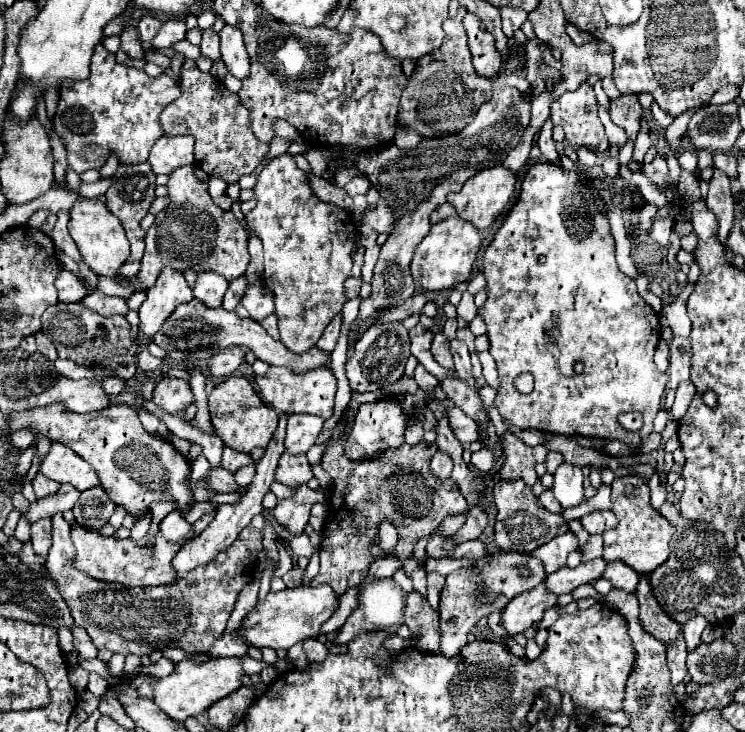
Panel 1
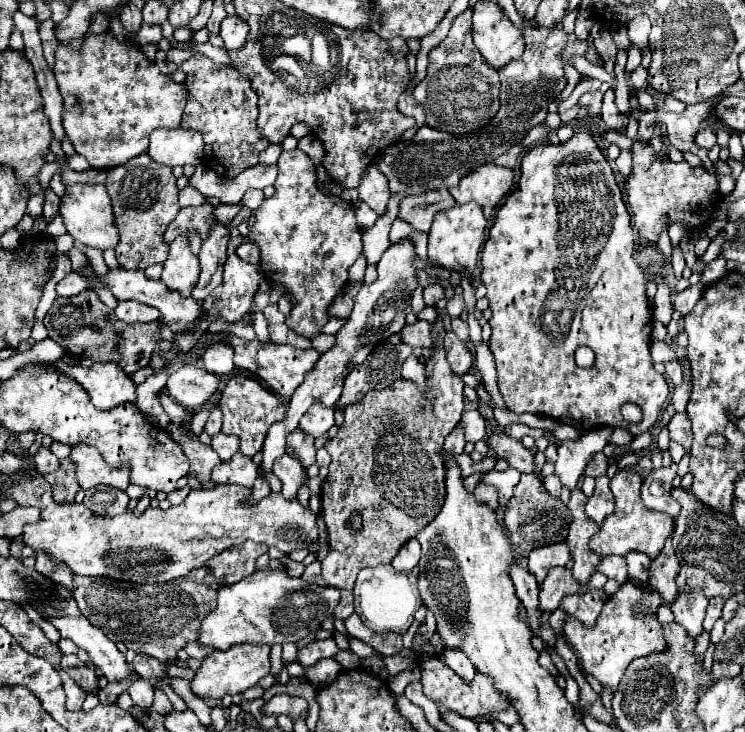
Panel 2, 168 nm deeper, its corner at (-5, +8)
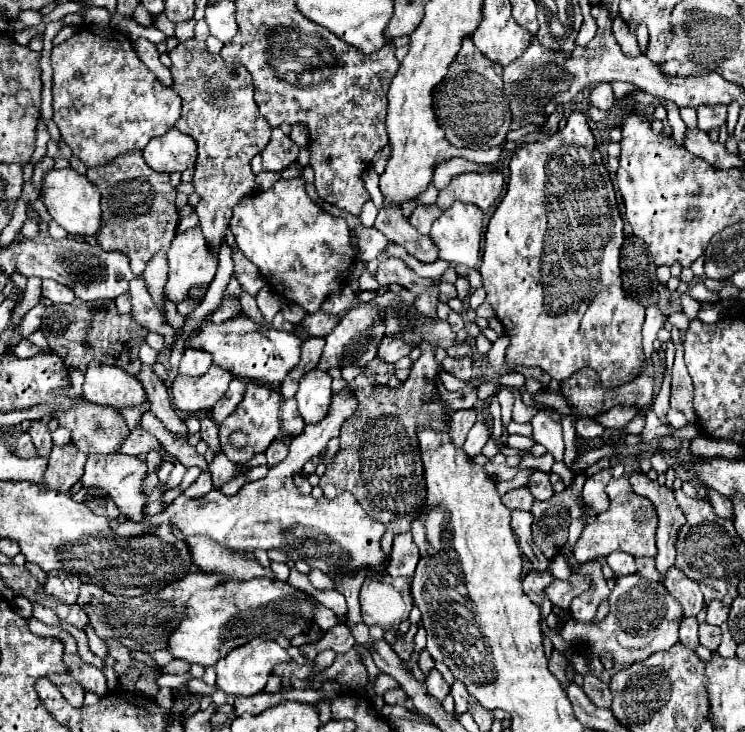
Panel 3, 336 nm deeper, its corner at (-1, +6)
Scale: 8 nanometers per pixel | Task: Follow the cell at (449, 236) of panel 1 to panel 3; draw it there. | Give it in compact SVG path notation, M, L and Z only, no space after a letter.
M453 203L453 207L445 209L443 215L433 223L429 233L435 247L439 249L439 259L451 265L467 265L473 269L477 269L481 261L479 257L481 235L483 235L483 211L469 203Z

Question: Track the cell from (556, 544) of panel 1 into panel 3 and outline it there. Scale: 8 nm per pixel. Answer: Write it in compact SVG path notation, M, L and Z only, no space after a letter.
M547 567L545 571L529 571L527 575L525 575L525 579L523 579L523 591L529 595L529 599L533 601L533 603L537 603L539 607L541 607L541 615L543 615L543 619L549 615L549 611L551 611L551 601L545 597L545 587L553 581L555 577L553 577L553 573L551 573L551 569Z

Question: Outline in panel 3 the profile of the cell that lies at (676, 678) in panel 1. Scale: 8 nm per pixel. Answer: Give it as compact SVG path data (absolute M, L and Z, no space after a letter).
M671 567L665 575L663 585L667 591L681 603L685 617L695 617L703 609L703 595L699 589L699 583L689 579L685 573L681 573L677 567Z

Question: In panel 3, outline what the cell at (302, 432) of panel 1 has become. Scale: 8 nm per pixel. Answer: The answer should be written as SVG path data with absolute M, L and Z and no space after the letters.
M321 369L309 371L299 383L295 399L299 403L299 413L303 421L307 425L319 423L327 415L331 403L331 375Z

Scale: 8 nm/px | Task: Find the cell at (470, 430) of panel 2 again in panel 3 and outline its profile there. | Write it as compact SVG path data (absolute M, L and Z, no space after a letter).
M477 421L477 423L471 427L469 435L467 435L467 441L465 441L465 447L463 447L465 453L467 453L469 457L481 453L483 445L489 441L489 437L491 437L491 433L489 433L487 425L481 423L481 421Z

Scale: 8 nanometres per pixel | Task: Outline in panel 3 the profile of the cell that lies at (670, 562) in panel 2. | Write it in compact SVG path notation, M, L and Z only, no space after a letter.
M631 473L629 481L633 491L641 497L647 497L659 515L657 527L659 553L655 557L655 567L663 577L669 571L669 567L675 565L675 541L679 529L685 525L685 515L681 513L673 497L673 491L667 485L659 485L657 481L647 479L643 473Z

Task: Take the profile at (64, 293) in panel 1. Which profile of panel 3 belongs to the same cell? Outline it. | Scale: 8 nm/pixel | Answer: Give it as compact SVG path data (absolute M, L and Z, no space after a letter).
M43 279L43 295L47 299L51 299L55 305L59 305L59 303L71 303L75 299L75 293L73 293L71 287L61 285L61 283L53 281L53 279Z

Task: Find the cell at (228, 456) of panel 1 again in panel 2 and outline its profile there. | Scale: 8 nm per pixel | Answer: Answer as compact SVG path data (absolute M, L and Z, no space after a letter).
M217 433L217 435L213 435L211 447L217 451L217 455L221 457L221 461L229 461L229 457L239 449L239 439L233 437L233 435Z

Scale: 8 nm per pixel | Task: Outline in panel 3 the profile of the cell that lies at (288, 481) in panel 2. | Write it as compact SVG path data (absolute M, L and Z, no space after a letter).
M275 439L275 441L269 445L269 449L265 451L265 455L267 455L267 465L273 467L273 465L277 465L279 461L285 459L285 455L287 455L287 445L285 445L281 439Z

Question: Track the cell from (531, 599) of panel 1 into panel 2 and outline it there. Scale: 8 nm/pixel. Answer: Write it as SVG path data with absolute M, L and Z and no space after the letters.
M565 567L561 569L551 569L549 575L545 577L541 589L539 589L539 601L543 611L555 611L563 597L573 595L579 591L579 581L567 571Z

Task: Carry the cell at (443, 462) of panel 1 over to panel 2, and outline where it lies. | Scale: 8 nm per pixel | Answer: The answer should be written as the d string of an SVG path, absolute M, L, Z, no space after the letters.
M457 425L451 433L449 433L449 437L445 439L445 445L443 445L443 449L447 451L447 453L453 453L455 457L457 455L461 455L463 453L463 447L465 447L465 437L463 437L463 427L461 425Z

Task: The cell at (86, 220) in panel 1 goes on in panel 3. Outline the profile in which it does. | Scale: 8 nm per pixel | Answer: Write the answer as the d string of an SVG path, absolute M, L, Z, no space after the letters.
M71 167L67 169L51 169L49 175L45 177L43 189L41 189L41 199L45 203L45 207L49 209L53 221L57 225L61 225L67 233L71 235L91 235L95 237L97 231L101 229L101 195L99 189L93 187L93 183L89 183L89 179L85 175L79 175L77 171L73 171Z

